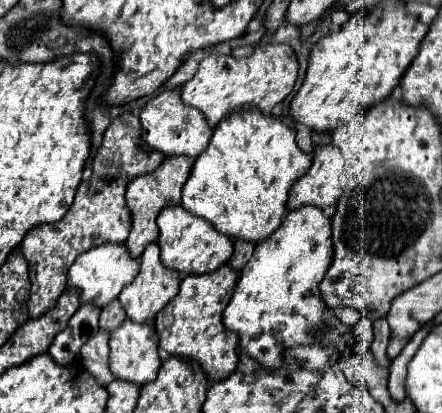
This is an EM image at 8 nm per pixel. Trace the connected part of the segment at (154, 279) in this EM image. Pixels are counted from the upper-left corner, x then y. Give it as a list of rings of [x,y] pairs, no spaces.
[[[151,242],[141,254],[141,268],[139,268],[137,278],[131,284],[127,284],[119,294],[119,300],[127,312],[127,318],[133,322],[151,322],[157,316],[157,312],[163,310],[177,296],[179,282],[181,282],[181,276],[161,264],[159,244]]]

